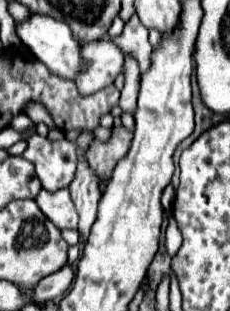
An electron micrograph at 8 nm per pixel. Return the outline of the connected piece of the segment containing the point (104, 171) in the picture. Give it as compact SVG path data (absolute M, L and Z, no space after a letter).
M114 127L112 139L108 143L100 143L98 139L94 139L94 145L90 149L90 161L98 177L110 179L110 173L116 161L122 159L126 155L126 149L130 147L130 137L132 137L132 131L124 127Z

